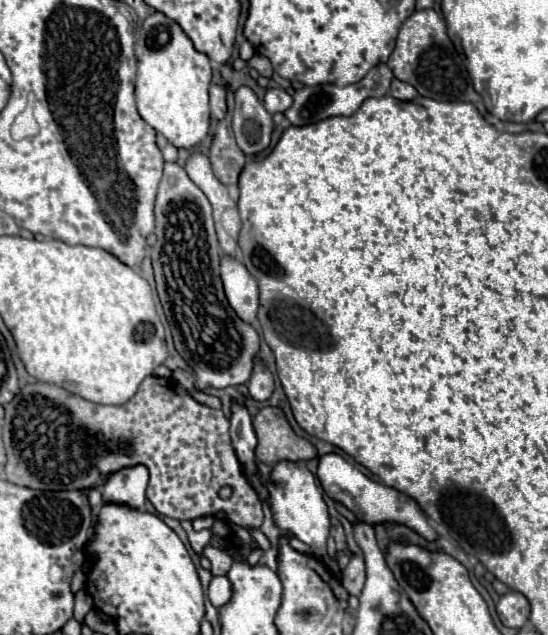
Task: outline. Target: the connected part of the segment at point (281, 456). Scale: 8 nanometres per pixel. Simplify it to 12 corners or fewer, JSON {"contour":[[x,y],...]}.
{"contour":[[278,407],[254,415],[256,459],[308,461],[310,441],[294,435]]}

